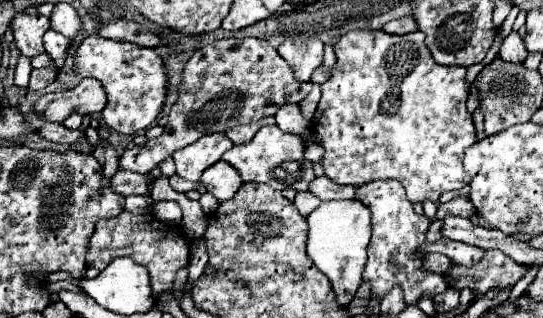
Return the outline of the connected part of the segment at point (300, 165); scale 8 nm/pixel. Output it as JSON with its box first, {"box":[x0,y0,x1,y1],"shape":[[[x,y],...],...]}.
{"box":[222,126,314,190],"shape":[[[262,126],[250,142],[230,148],[222,160],[230,162],[240,172],[244,182],[264,182],[274,190],[306,190],[314,178],[312,164],[304,158],[304,142],[300,136],[286,134],[278,126]]]}

